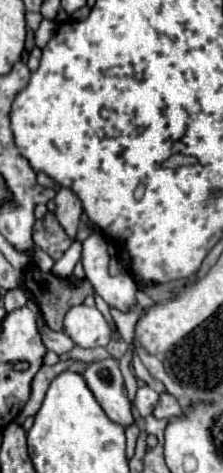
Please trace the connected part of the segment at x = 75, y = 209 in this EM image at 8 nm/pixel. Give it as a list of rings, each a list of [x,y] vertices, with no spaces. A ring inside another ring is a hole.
[[[60,187],[54,197],[54,203],[56,203],[54,215],[58,217],[58,221],[66,229],[66,233],[74,239],[76,231],[78,231],[78,223],[80,223],[80,213],[82,213],[82,203],[80,203],[78,195],[74,195],[74,191],[68,187]]]

